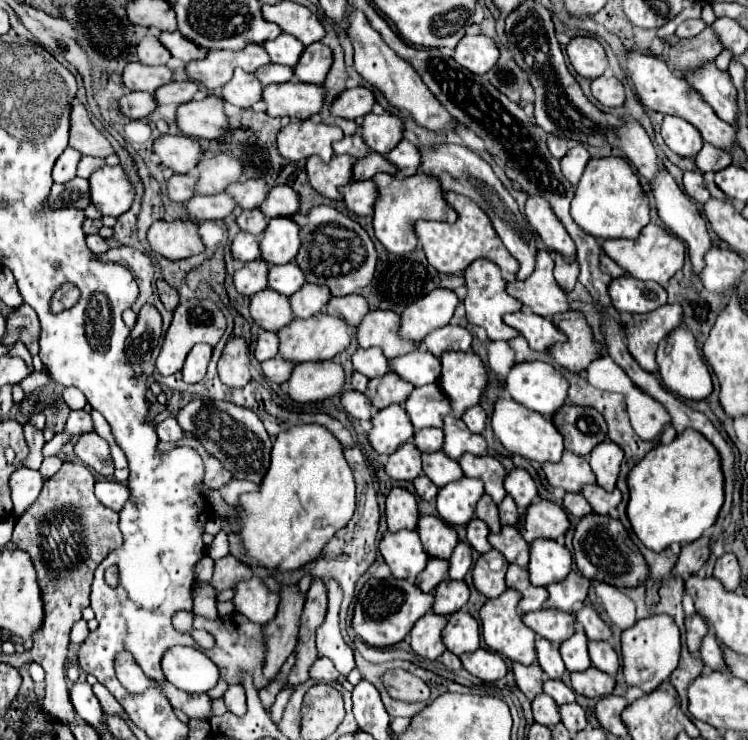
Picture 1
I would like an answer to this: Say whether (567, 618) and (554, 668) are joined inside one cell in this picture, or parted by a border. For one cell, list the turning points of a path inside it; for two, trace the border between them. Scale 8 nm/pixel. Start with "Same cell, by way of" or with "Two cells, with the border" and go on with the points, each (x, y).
Two cells, with the border (536, 636), (543, 637), (543, 639), (547, 639), (547, 641), (551, 641), (551, 643), (556, 643), (559, 645)

